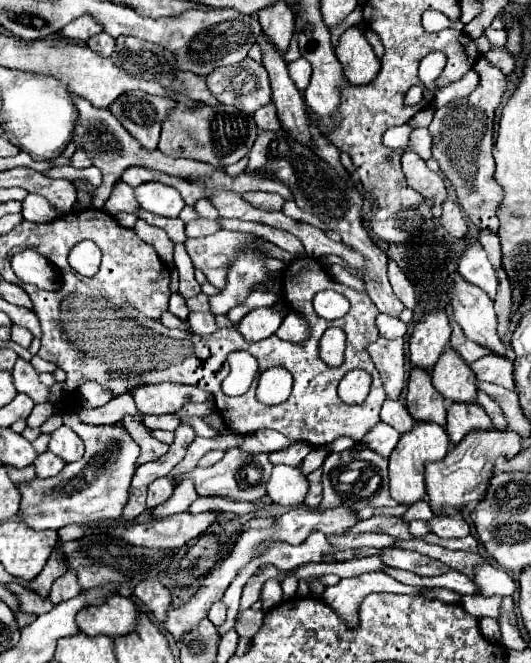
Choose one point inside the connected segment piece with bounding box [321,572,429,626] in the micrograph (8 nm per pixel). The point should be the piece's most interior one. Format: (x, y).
(344, 598)

